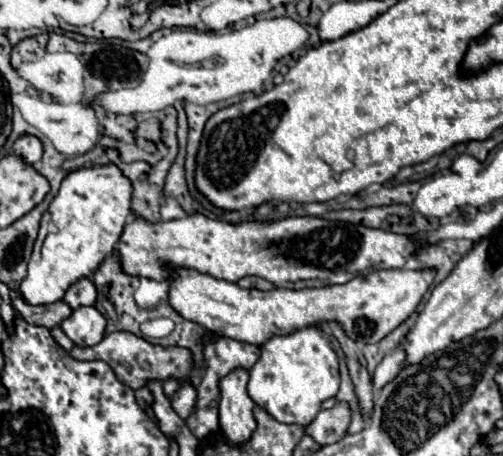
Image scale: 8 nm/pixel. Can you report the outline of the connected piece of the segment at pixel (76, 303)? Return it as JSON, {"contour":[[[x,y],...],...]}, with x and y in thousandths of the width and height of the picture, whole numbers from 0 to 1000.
{"contour":[[[175,607],[155,612],[151,621],[143,621],[135,629],[135,638],[127,643],[127,660],[143,673],[155,678],[163,669],[187,669],[191,664],[191,629]]]}

